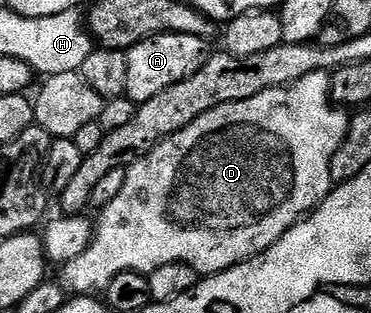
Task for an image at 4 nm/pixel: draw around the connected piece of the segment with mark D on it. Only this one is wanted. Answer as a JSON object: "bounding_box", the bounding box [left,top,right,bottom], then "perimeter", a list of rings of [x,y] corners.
{"bounding_box":[62,71,348,295],"perimeter":[[[327,71],[305,75],[291,85],[284,85],[282,89],[267,89],[261,95],[253,95],[253,99],[241,99],[211,109],[193,123],[189,123],[189,127],[160,141],[142,157],[138,157],[132,165],[126,166],[125,187],[121,187],[117,199],[113,199],[113,203],[109,203],[98,214],[99,225],[97,221],[91,234],[91,242],[85,247],[85,251],[81,251],[81,255],[77,255],[77,259],[73,259],[68,265],[62,266],[62,284],[75,295],[99,295],[107,290],[109,283],[113,283],[117,275],[125,271],[150,275],[165,263],[185,263],[201,275],[210,275],[261,255],[266,249],[273,247],[273,243],[277,243],[277,239],[281,239],[285,231],[289,231],[298,221],[312,213],[331,194],[331,160],[337,147],[341,147],[345,139],[348,120],[348,110],[336,105],[331,99],[331,73]]]}

